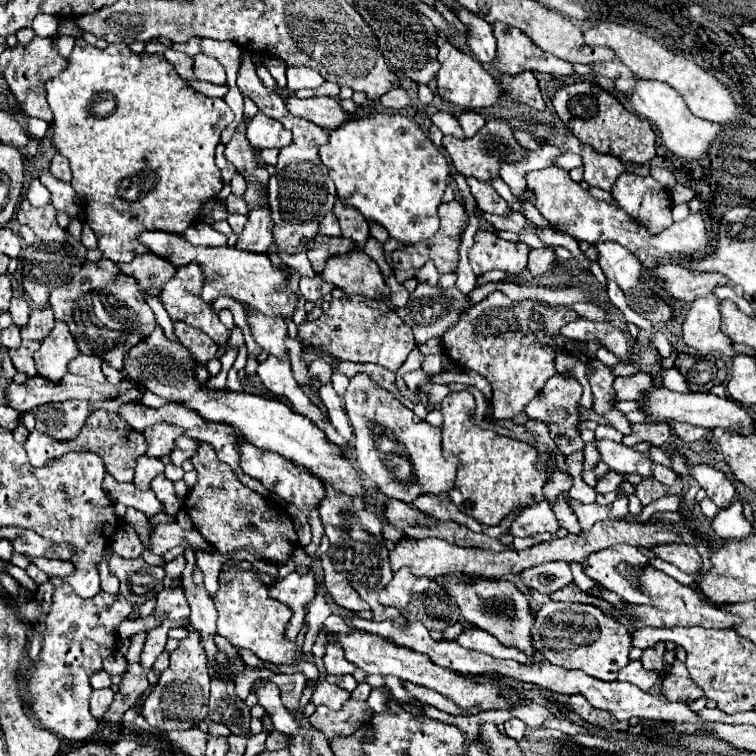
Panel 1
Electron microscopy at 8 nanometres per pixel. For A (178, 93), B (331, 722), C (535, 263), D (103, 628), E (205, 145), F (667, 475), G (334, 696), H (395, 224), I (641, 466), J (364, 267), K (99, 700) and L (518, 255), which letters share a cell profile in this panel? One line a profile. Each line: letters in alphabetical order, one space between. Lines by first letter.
A E
B
C
D
F
G
H
I
J
K
L

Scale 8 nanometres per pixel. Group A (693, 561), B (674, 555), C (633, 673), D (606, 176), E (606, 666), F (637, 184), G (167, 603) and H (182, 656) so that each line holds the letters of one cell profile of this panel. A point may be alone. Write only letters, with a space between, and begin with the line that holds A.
A B
C
D
E
F
G
H

